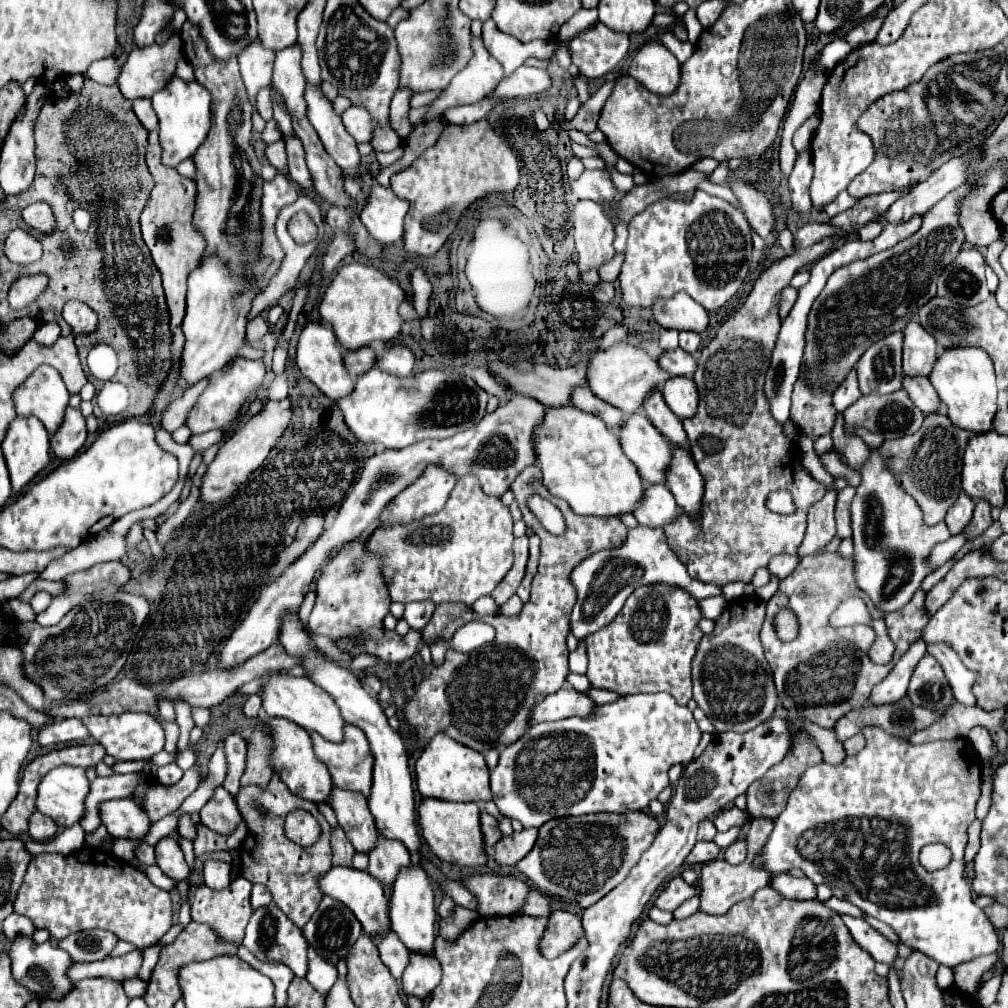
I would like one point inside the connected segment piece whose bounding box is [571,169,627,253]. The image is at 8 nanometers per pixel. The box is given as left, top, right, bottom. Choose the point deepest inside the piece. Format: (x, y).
(596, 185)

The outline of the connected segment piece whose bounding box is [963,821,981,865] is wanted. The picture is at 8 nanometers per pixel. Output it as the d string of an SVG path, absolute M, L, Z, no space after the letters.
M973 821L971 827L969 827L969 843L965 847L965 855L963 855L963 861L965 865L971 863L979 851L979 829L981 829L981 823L979 821Z

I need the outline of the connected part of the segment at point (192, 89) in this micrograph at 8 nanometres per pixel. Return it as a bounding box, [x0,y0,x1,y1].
[151,77,211,167]

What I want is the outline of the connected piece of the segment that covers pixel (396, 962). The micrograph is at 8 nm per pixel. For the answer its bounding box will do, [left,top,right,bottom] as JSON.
[379,931,409,981]

